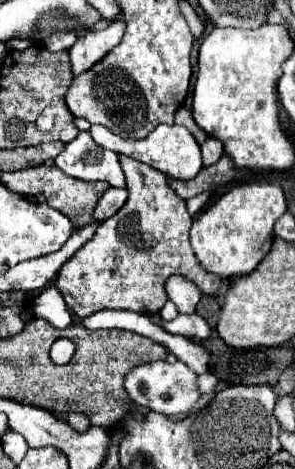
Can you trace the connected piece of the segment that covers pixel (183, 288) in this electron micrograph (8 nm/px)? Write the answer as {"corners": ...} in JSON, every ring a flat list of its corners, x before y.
{"corners":[[171,275,165,281,165,291,179,313,193,313,201,299,201,291,197,289,197,285,183,275]]}

